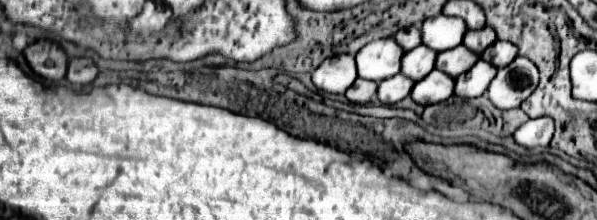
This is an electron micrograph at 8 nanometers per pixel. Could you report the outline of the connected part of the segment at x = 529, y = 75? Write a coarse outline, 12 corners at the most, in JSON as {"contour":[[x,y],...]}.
{"contour":[[518,56],[498,68],[486,94],[496,108],[518,108],[534,92],[538,68]]}

